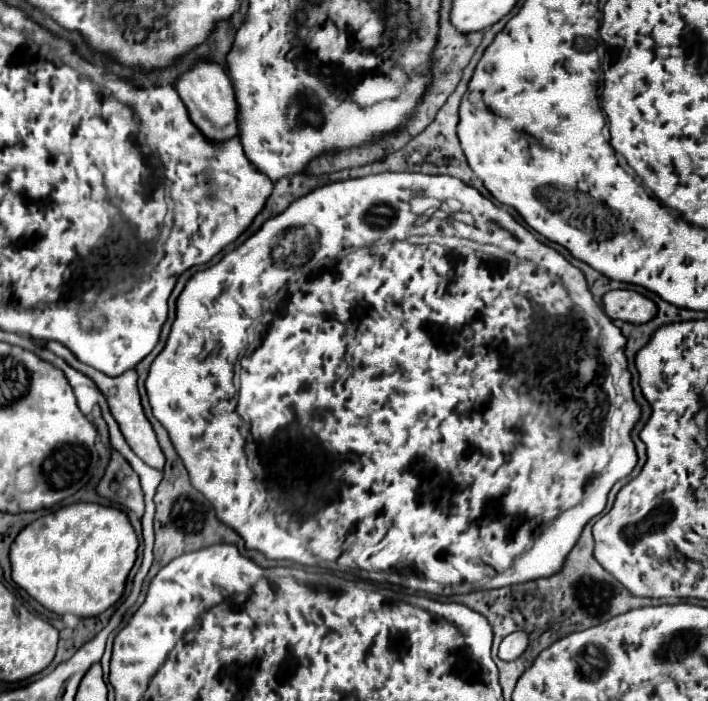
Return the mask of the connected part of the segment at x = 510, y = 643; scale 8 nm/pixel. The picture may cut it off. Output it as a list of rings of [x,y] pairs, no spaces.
[[[512,632],[502,640],[502,644],[498,648],[498,656],[502,660],[516,660],[524,654],[526,648],[528,648],[528,634],[526,632]]]

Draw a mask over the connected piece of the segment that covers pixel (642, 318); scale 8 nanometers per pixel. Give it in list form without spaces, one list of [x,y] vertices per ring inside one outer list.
[[[610,290],[602,302],[612,320],[644,324],[656,316],[656,304],[634,290]]]

